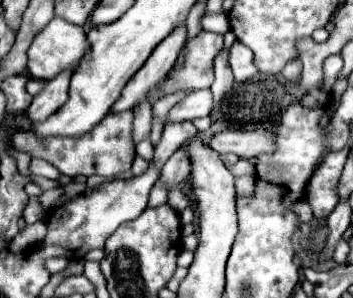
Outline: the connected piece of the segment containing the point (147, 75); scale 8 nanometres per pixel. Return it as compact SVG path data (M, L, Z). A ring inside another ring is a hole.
M177 25L159 45L157 49L149 55L145 65L129 79L129 83L123 89L123 95L119 101L113 105L111 111L127 111L131 109L137 101L145 99L145 93L149 87L157 85L161 79L165 79L167 71L175 65L183 43L187 41L187 27Z

